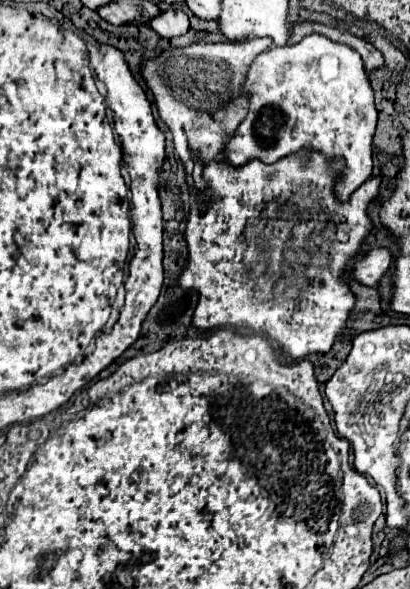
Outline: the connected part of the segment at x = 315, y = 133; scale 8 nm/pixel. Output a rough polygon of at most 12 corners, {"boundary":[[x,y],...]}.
{"boundary":[[310,34],[252,62],[248,114],[218,162],[342,158],[338,202],[370,178],[362,58]]}

